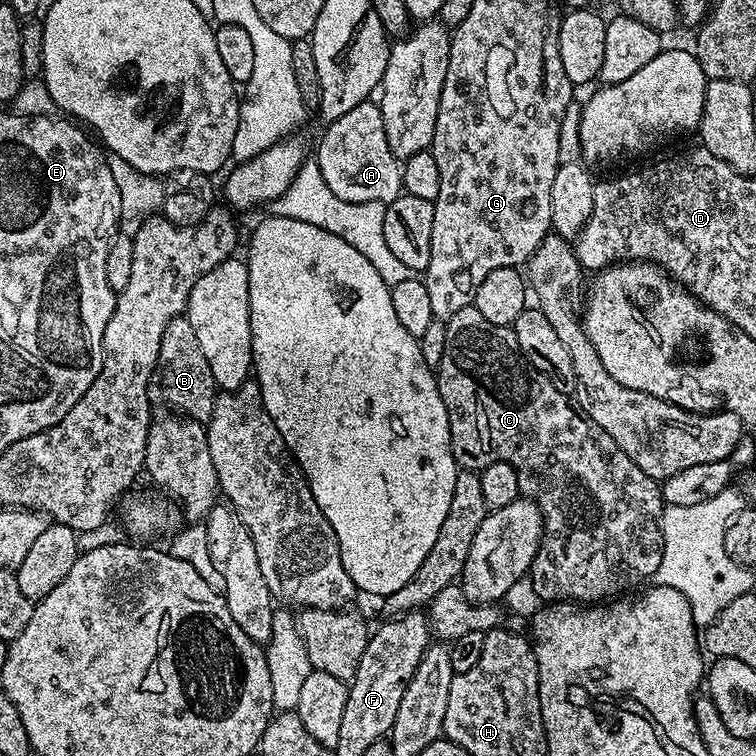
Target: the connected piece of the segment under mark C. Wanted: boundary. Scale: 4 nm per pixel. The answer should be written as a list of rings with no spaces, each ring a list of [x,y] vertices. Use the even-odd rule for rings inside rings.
[[[469,306],[458,310],[444,324],[444,349],[440,359],[440,367],[435,369],[436,385],[442,394],[442,402],[446,402],[446,414],[450,422],[450,446],[452,456],[457,465],[464,470],[482,470],[490,466],[493,459],[505,460],[518,474],[518,486],[521,497],[533,500],[540,508],[540,513],[544,515],[544,526],[540,538],[540,548],[536,551],[536,557],[530,569],[530,577],[533,580],[534,589],[544,602],[604,602],[609,598],[619,597],[627,588],[632,588],[635,584],[643,585],[644,579],[655,577],[658,570],[658,562],[662,560],[662,550],[660,549],[660,513],[664,511],[666,505],[662,495],[662,488],[652,477],[647,476],[640,467],[632,461],[626,453],[602,430],[602,426],[595,424],[592,419],[585,416],[583,411],[570,399],[569,393],[559,392],[520,352],[518,338],[514,338],[511,327],[498,326],[490,322],[483,314],[478,314],[474,306]]]

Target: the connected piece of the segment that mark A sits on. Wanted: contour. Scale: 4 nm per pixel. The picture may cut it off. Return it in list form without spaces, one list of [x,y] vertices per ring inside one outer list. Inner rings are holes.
[[[363,100],[325,128],[328,129],[316,148],[314,163],[322,170],[326,186],[330,186],[338,198],[355,204],[382,202],[386,206],[402,195],[402,164],[392,155],[390,142],[386,142],[386,126],[382,126],[379,103]]]

